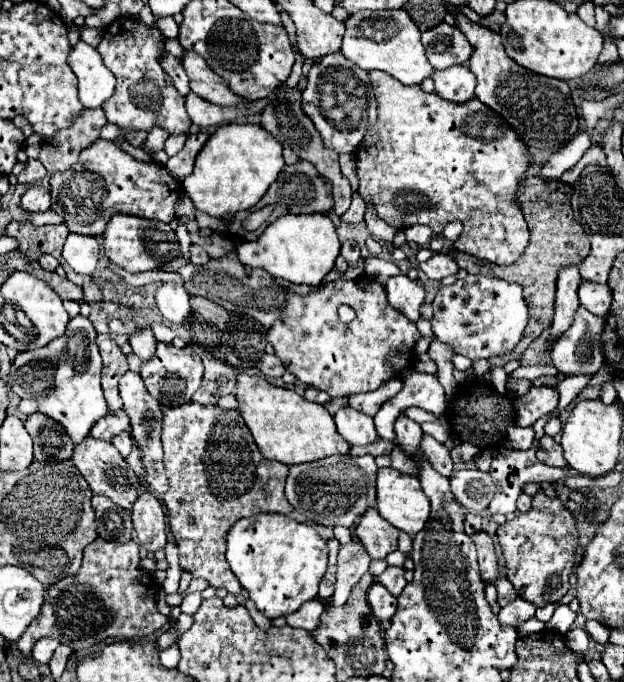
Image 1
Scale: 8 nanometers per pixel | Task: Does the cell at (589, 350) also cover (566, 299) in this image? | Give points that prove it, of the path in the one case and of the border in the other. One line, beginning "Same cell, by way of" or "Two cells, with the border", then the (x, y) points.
Two cells, with the border (550, 354), (555, 341), (560, 339), (561, 335), (573, 325), (575, 313), (580, 304)

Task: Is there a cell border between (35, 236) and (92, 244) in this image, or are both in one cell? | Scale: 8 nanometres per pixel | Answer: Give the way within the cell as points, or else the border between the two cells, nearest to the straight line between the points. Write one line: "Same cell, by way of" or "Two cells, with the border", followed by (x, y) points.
Two cells, with the border (70, 232), (63, 247), (63, 259), (65, 259), (65, 261), (67, 261), (67, 263), (71, 266), (71, 269), (74, 269), (77, 273), (92, 276)

